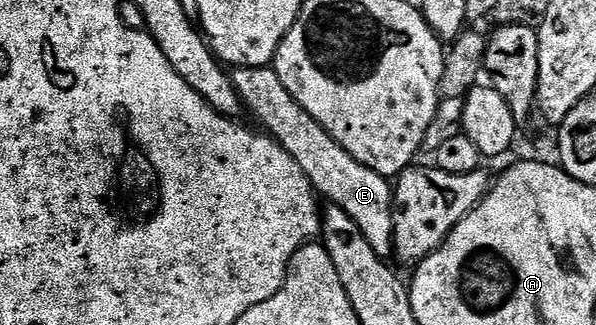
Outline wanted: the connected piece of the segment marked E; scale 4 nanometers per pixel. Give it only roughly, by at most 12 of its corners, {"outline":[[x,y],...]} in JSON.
{"outline":[[236,67],[245,110],[323,200],[394,255],[391,180],[360,165],[284,89]]}

